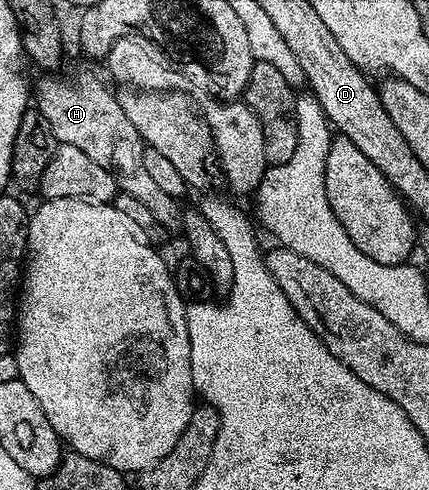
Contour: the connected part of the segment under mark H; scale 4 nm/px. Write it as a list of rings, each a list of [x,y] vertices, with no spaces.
[[[44,73],[34,83],[34,107],[46,117],[50,129],[54,129],[57,144],[74,145],[74,149],[82,149],[93,161],[98,161],[102,169],[106,169],[116,179],[116,186],[121,192],[136,200],[142,201],[146,209],[150,209],[154,221],[164,227],[176,229],[180,227],[182,207],[179,207],[177,196],[166,193],[150,177],[146,164],[142,162],[144,138],[134,129],[130,117],[122,113],[122,105],[115,94],[111,95],[92,75],[80,75],[76,83],[67,83],[56,73]]]

